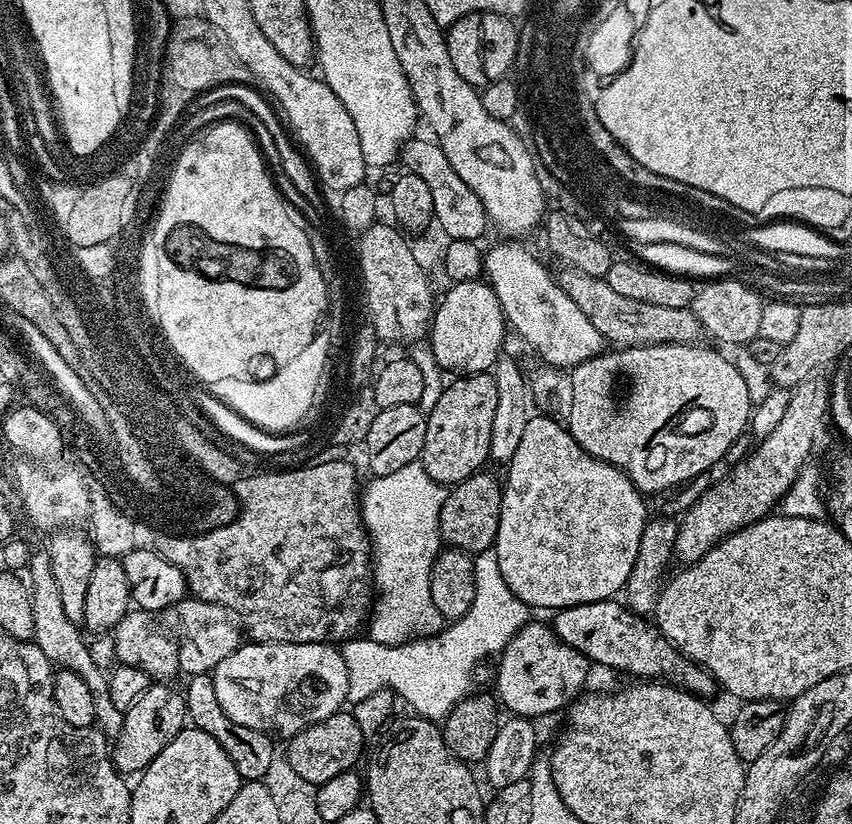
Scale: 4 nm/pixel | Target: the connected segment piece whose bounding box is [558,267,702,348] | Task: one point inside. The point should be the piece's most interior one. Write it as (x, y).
(623, 322)

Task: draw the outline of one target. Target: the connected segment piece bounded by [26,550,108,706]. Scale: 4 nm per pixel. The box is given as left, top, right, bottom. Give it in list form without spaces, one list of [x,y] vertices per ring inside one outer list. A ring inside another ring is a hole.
[[[33,551],[32,560],[26,569],[26,576],[30,581],[32,609],[34,610],[32,640],[40,647],[39,655],[65,672],[78,674],[78,678],[82,678],[82,682],[86,682],[86,686],[90,686],[97,705],[107,705],[108,676],[98,666],[94,666],[94,662],[90,659],[85,633],[77,624],[70,622],[70,618],[66,618],[66,610],[62,610],[62,597],[58,590],[58,582],[54,582],[54,570],[50,570],[50,558],[47,551]]]

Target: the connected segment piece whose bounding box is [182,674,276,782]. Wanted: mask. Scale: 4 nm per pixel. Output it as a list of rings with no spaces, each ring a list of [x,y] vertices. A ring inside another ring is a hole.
[[[211,675],[193,676],[187,682],[188,689],[183,689],[182,692],[187,719],[195,727],[210,734],[210,738],[214,738],[214,742],[218,742],[218,746],[222,746],[222,750],[230,754],[230,762],[234,762],[241,781],[263,781],[264,775],[272,768],[272,759],[276,756],[275,750],[272,749],[273,737],[266,732],[250,730],[250,726],[238,726],[238,722],[226,718],[226,710],[218,706],[218,698],[214,695]]]

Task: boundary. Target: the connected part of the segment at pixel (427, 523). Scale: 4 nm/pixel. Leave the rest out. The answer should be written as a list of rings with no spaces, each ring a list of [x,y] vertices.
[[[417,462],[402,466],[402,470],[392,470],[382,478],[372,478],[363,485],[359,497],[360,516],[368,529],[372,545],[372,578],[374,581],[374,603],[370,609],[370,619],[366,624],[367,639],[379,644],[405,644],[406,641],[422,636],[435,636],[446,626],[446,617],[434,606],[430,598],[430,574],[437,554],[442,550],[440,538],[440,515],[449,489],[438,483]]]

